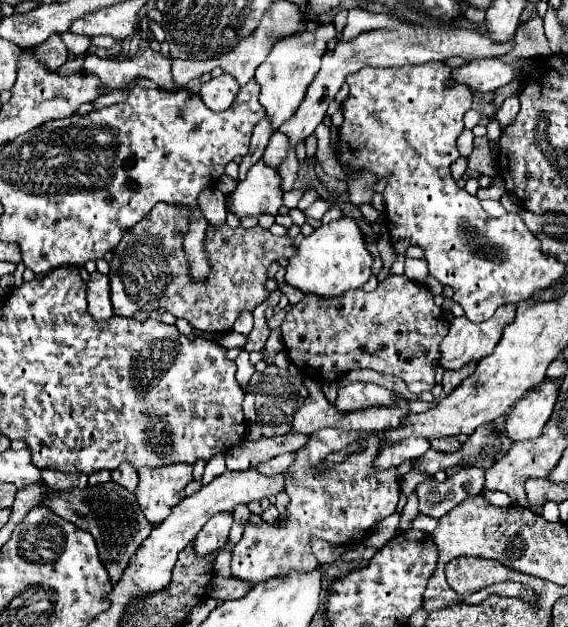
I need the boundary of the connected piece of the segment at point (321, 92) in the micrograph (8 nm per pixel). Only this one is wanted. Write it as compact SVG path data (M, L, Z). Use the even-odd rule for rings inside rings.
M402 25L398 29L374 29L374 31L364 31L352 41L340 41L332 51L326 51L322 57L322 67L316 73L314 81L308 85L306 97L294 117L284 123L282 133L290 137L292 149L282 165L278 166L279 174L282 175L282 189L290 191L296 173L299 170L299 160L296 155L296 147L306 137L314 133L314 129L322 123L328 105L334 101L334 95L342 87L344 79L348 73L358 71L362 65L374 65L374 67L398 67L398 65L412 65L412 63L428 63L428 61L444 61L450 57L462 57L466 61L470 59L486 59L486 57L500 57L506 55L514 49L516 37L510 37L508 41L502 43L492 43L490 35L482 27L436 27L436 29L426 29L418 25Z

